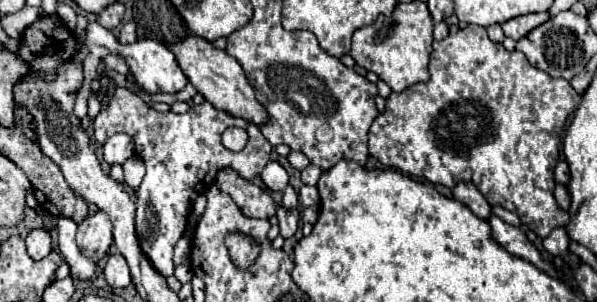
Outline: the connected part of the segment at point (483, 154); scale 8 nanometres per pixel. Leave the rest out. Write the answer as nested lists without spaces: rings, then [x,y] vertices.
[[[468,24],[466,28],[450,34],[448,38],[444,38],[440,42],[434,42],[434,52],[430,54],[430,66],[428,66],[428,70],[430,70],[430,80],[426,84],[408,86],[400,94],[392,92],[386,98],[384,112],[378,114],[378,118],[372,122],[370,132],[368,132],[368,152],[370,152],[370,156],[374,156],[376,160],[380,160],[384,166],[398,168],[398,170],[402,170],[406,174],[412,174],[412,176],[418,176],[418,178],[426,178],[426,180],[430,180],[434,184],[444,184],[448,188],[456,186],[462,180],[470,180],[484,194],[484,198],[492,206],[502,206],[502,208],[506,208],[510,212],[516,212],[518,218],[522,220],[522,224],[526,224],[532,232],[536,232],[542,238],[546,238],[554,228],[566,226],[570,222],[570,216],[568,216],[568,212],[564,212],[562,208],[558,208],[556,198],[554,198],[554,186],[556,186],[554,166],[556,166],[558,156],[560,156],[560,144],[562,144],[562,138],[564,138],[566,120],[568,120],[568,116],[580,104],[580,96],[570,86],[570,82],[564,80],[564,78],[552,78],[546,72],[530,66],[530,62],[524,58],[522,52],[518,52],[518,50],[508,52],[502,44],[496,44],[496,42],[492,42],[488,38],[486,28],[476,26],[476,24]]]

